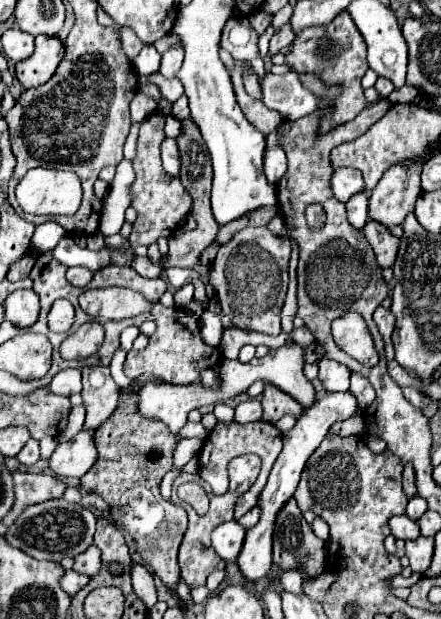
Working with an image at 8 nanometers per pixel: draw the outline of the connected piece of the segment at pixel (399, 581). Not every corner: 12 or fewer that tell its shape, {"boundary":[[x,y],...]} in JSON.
{"boundary":[[413,572],[407,578],[397,575],[388,583],[392,587],[409,587],[423,574]]}

